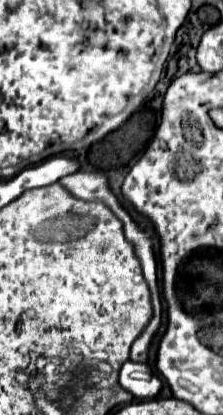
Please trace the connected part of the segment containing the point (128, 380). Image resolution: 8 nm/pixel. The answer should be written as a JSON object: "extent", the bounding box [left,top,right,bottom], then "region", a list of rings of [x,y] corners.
{"extent":[118,361,162,399],"region":[[[126,361],[118,375],[120,387],[130,391],[136,399],[152,399],[162,389],[162,381],[158,375],[152,375],[152,369],[146,363]]]}

